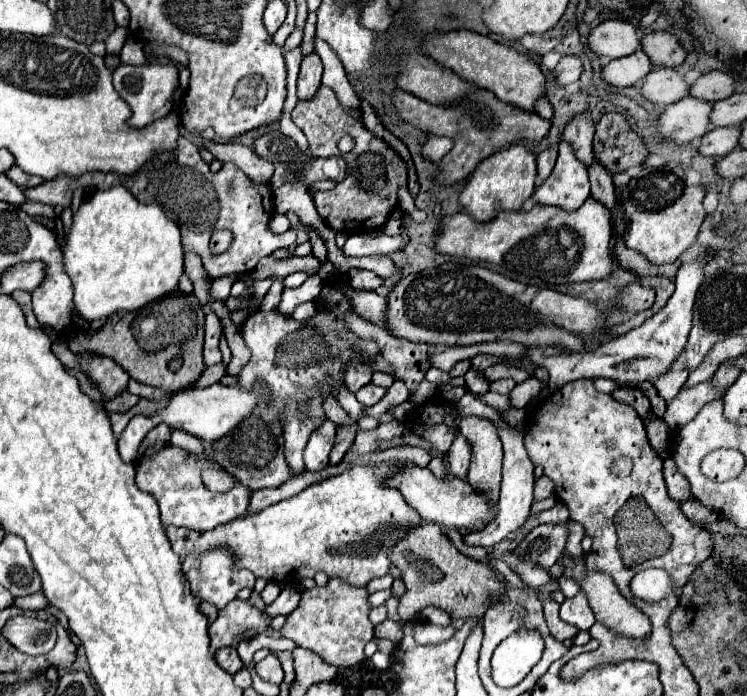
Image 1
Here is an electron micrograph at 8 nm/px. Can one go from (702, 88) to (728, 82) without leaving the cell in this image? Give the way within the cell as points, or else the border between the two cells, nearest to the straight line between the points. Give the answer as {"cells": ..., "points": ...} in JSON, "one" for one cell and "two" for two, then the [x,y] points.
{"cells":"one","points":[[715,82]]}

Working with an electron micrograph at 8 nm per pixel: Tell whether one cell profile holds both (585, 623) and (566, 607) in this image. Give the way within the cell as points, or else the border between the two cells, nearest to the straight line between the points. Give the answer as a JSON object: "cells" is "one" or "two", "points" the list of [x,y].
{"cells":"one","points":[[581,620],[571,618]]}

